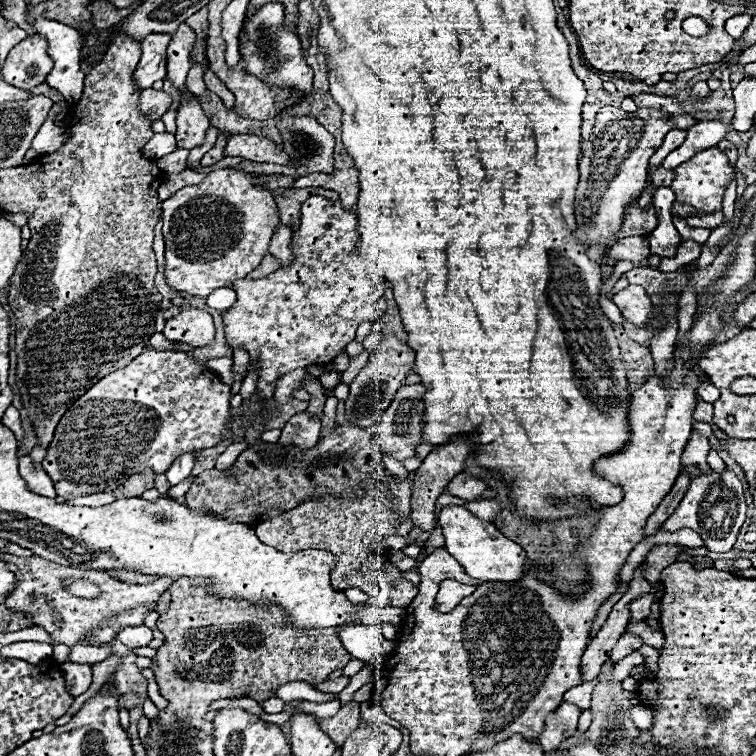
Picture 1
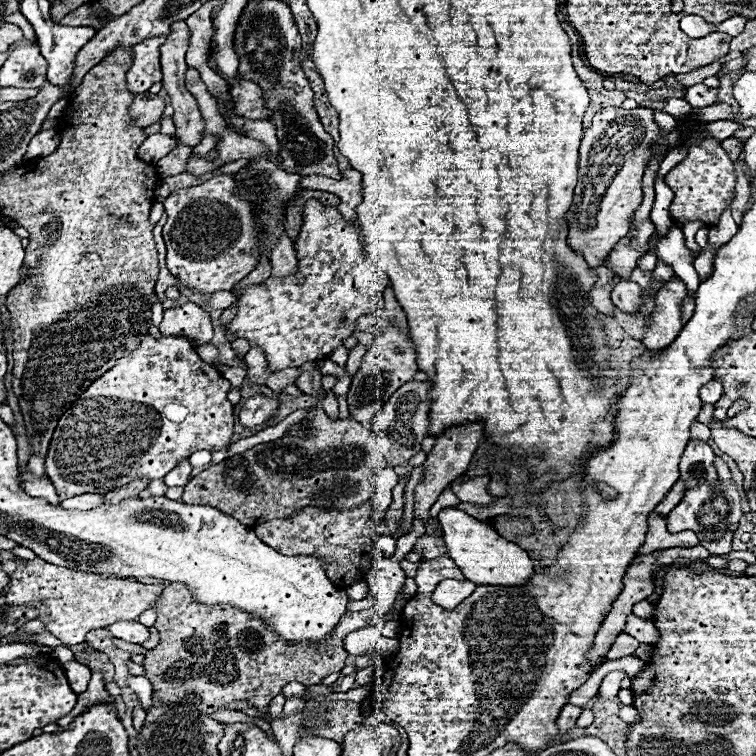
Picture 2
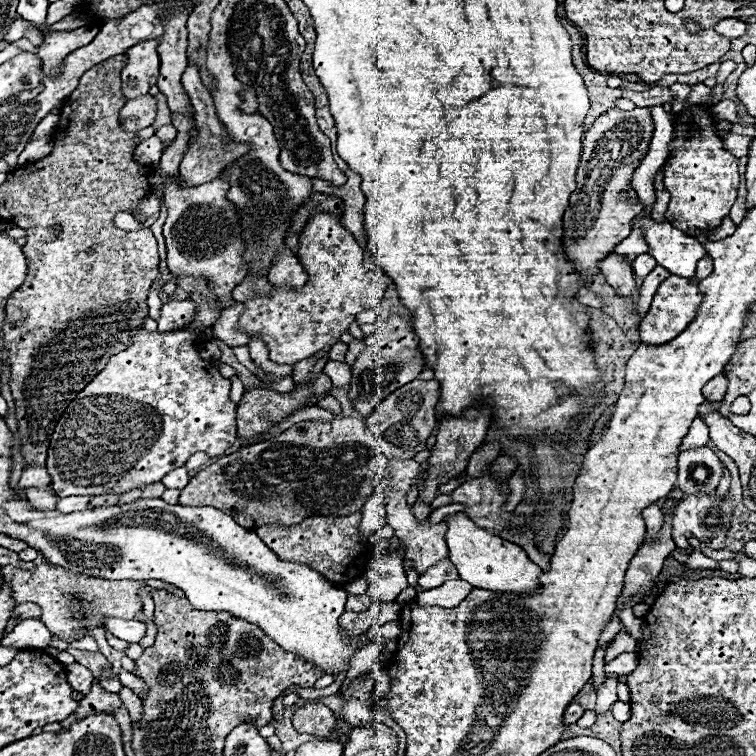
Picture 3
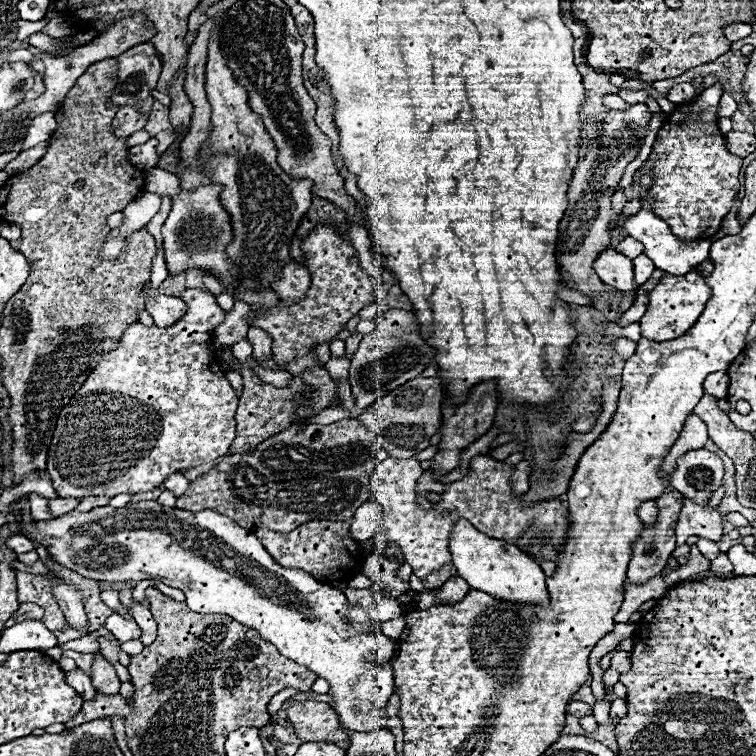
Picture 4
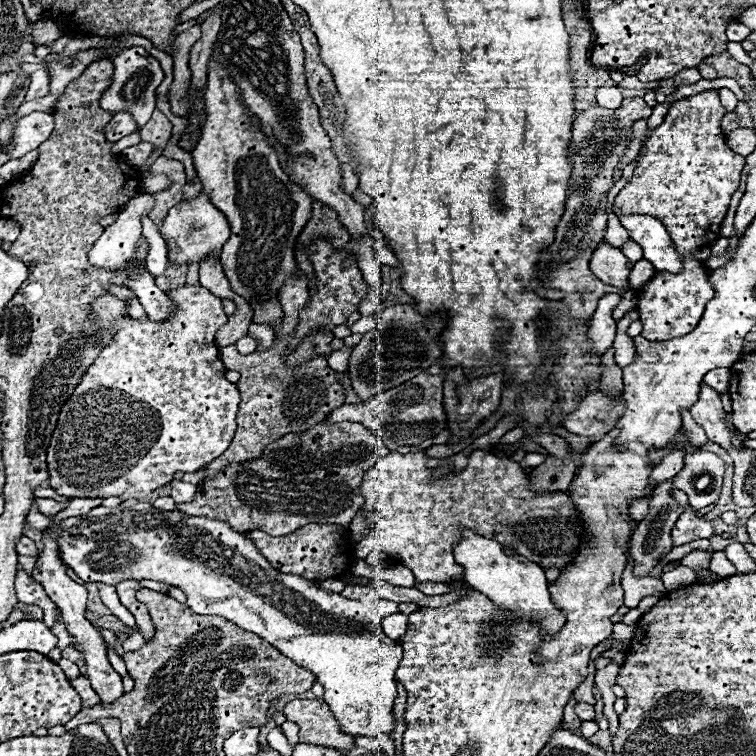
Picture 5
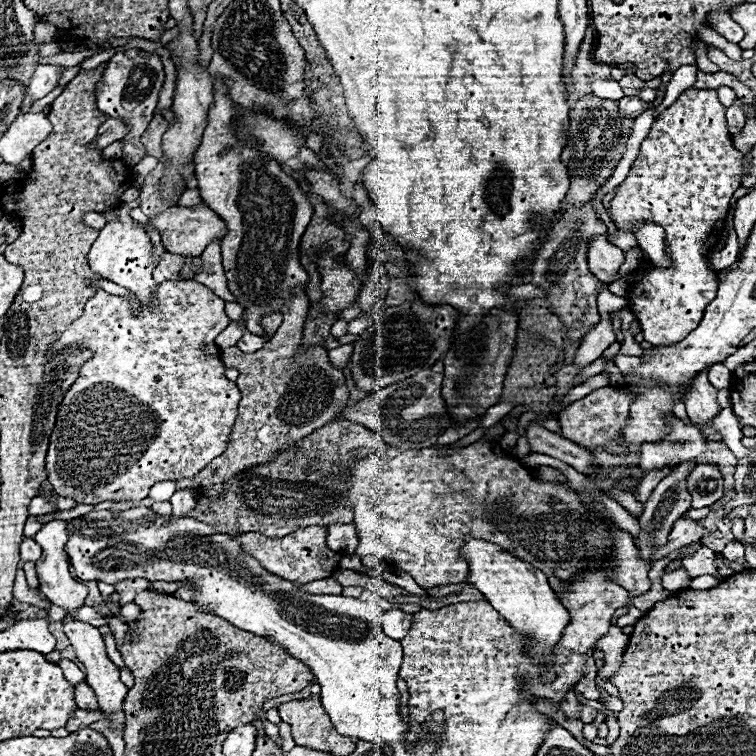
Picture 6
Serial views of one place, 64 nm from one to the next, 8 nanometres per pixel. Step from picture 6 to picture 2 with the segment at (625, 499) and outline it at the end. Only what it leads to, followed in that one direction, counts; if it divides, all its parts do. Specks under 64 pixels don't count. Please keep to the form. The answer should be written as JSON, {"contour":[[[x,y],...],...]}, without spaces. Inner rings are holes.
{"contour":[[[652,512],[648,516],[648,534],[644,544],[640,546],[638,554],[648,554],[660,548],[668,548],[668,546],[696,546],[698,538],[694,532],[680,532],[680,534],[668,534],[666,530],[666,520],[662,516],[658,516],[656,512]]]}

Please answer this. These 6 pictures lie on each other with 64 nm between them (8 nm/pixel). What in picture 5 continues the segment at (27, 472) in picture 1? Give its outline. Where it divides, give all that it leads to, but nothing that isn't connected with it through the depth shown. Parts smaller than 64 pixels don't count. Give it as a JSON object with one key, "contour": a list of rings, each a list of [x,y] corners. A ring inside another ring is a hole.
{"contour":[[[32,504],[32,510],[30,510],[28,518],[26,518],[26,524],[28,524],[30,530],[38,530],[38,532],[42,532],[44,528],[48,528],[48,526],[52,524],[52,520],[50,520],[48,516],[40,514],[40,512],[36,510],[36,504]]]}

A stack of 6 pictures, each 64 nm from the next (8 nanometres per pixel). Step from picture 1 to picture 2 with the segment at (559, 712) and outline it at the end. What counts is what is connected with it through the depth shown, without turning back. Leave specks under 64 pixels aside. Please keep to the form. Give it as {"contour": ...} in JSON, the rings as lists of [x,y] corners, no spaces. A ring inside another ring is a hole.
{"contour":[[[566,704],[566,706],[562,708],[558,720],[556,720],[560,734],[566,732],[566,730],[570,730],[570,728],[574,728],[580,714],[582,714],[582,708],[578,708],[578,706],[574,706],[574,704]]]}

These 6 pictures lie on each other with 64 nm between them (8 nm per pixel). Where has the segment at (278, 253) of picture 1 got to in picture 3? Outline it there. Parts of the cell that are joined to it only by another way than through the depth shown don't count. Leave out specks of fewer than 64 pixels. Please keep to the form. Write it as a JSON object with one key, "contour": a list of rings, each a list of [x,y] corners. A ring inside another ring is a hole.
{"contour":[[[284,248],[274,258],[272,270],[268,274],[268,282],[272,286],[278,286],[278,288],[296,290],[296,288],[302,288],[308,282],[308,274],[304,272],[300,260],[288,248]]]}

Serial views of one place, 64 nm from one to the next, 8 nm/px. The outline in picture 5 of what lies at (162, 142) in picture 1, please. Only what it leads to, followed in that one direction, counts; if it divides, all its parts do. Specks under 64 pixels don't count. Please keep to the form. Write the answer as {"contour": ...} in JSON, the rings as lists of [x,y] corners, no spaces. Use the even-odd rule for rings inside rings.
{"contour":[[[141,142],[136,144],[136,146],[128,146],[128,148],[124,150],[124,158],[126,158],[128,164],[132,164],[132,166],[144,166],[150,154],[152,154],[150,142]]]}

